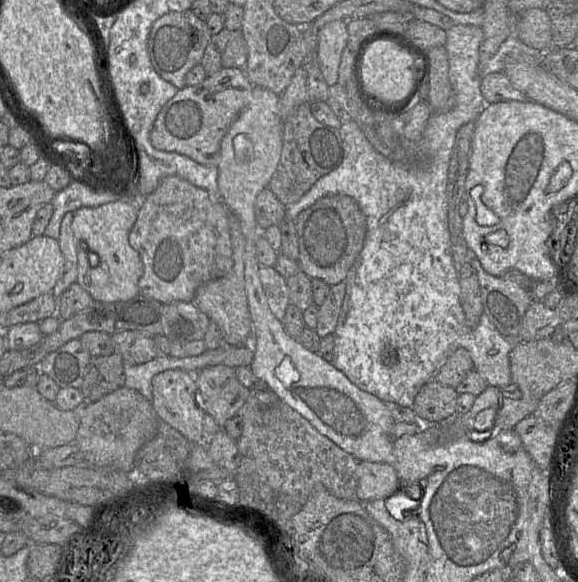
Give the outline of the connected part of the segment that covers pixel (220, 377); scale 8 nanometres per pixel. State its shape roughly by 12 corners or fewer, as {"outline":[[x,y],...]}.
{"outline":[[234,368],[193,374],[203,411],[223,428],[250,390]]}

